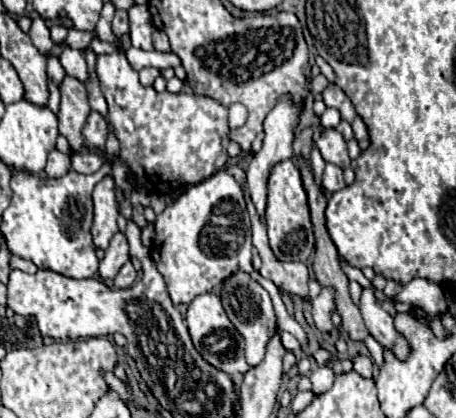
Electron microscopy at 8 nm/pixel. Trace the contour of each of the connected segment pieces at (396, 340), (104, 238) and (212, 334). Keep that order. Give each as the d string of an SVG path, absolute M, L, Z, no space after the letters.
M373 287L363 289L359 299L359 311L363 315L369 335L373 335L383 347L391 347L399 359L405 359L409 355L409 343L395 331L393 317L377 301Z
M107 175L103 181L97 183L93 191L93 205L95 205L95 219L91 227L93 245L97 249L107 249L111 237L119 231L117 229L117 201L115 201L115 183L113 177Z
M215 293L197 295L189 303L185 321L187 321L187 327L189 327L195 349L201 353L201 357L207 363L211 363L213 367L217 367L217 369L221 369L221 371L225 371L229 375L237 375L237 373L243 375L243 373L249 371L249 365L247 365L245 357L243 357L243 337L237 333L237 329L229 321L229 317L227 317L227 313L225 313L225 309L221 305L221 299Z

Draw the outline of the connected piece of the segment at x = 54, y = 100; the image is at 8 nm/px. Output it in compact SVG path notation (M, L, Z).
M48 78L48 88L50 92L48 107L57 115L60 106L60 91L50 78Z

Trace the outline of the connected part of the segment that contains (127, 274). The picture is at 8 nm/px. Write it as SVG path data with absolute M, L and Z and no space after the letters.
M125 263L125 265L121 267L121 271L117 273L117 277L115 277L115 289L131 287L131 285L133 285L133 281L135 281L135 277L137 277L135 267L133 267L131 263Z

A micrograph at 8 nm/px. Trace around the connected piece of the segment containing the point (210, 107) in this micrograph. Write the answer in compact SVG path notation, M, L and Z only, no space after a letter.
M121 51L109 55L97 55L95 73L99 87L109 105L109 121L115 129L115 135L121 143L121 157L131 167L135 175L135 185L149 193L173 193L187 185L197 185L209 179L213 173L225 169L229 159L229 125L227 125L227 107L217 103L211 97L197 97L193 93L157 93L153 87L143 87L137 73L127 63L127 57Z

